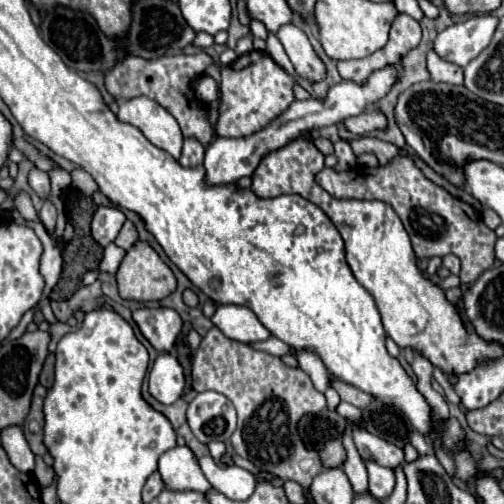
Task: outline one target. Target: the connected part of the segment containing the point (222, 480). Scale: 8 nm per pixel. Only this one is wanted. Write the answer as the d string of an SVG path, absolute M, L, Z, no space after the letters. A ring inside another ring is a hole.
M202 456L198 458L200 468L206 476L206 480L224 496L232 498L232 500L246 500L252 492L254 492L254 484L256 478L238 466L228 466L228 468L220 468L212 456Z

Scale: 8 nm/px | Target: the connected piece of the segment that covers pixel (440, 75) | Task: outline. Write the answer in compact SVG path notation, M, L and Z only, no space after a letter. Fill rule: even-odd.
M434 50L428 52L428 72L434 82L446 82L446 84L462 84L464 82L464 70L452 62L444 62Z

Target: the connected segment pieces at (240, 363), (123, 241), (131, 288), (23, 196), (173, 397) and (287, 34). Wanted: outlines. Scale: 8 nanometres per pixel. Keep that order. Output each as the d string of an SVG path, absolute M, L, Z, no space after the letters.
M220 304L212 322L216 328L202 338L192 362L192 388L196 392L214 390L232 400L238 412L238 428L230 438L234 454L250 460L262 470L274 472L282 480L296 480L304 486L304 490L308 490L314 476L322 472L324 464L320 462L320 454L316 454L316 450L308 450L304 446L298 422L302 416L316 414L326 408L324 394L314 388L310 376L302 368L290 368L282 362L282 358L242 344L264 342L271 335L252 310L248 310L248 306Z
M126 220L124 226L122 226L122 230L120 230L120 234L118 234L118 238L114 240L114 244L120 246L120 248L124 248L124 250L128 250L136 240L138 240L136 228L134 228L134 224L130 220Z
M136 242L124 256L116 272L118 292L124 300L162 300L176 288L172 270L146 244Z
M24 190L16 192L16 194L12 196L12 202L14 202L14 208L16 208L16 210L22 214L22 218L24 218L24 220L40 222L40 218L38 218L38 212L36 212L36 208L34 208L34 204L32 204L30 196L28 196Z
M160 354L148 374L148 392L160 404L174 404L184 390L184 372L172 354Z
M296 24L280 26L276 36L282 42L282 46L284 46L290 62L294 64L294 70L298 76L306 78L308 82L316 82L316 80L324 78L324 64L314 54L312 44L310 44L310 40L302 28L298 28Z

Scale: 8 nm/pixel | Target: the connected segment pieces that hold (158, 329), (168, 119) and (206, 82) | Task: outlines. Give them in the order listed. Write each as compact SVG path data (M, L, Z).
M140 308L132 314L142 336L158 350L172 352L182 330L182 320L172 308Z
M146 96L120 102L118 118L120 122L136 126L156 148L180 160L184 136L174 116L168 110L164 110L158 102Z
M208 76L200 78L200 82L198 82L198 86L196 86L196 92L198 92L198 96L200 96L204 102L212 102L212 100L218 98L216 82L214 82L212 78L208 78Z

